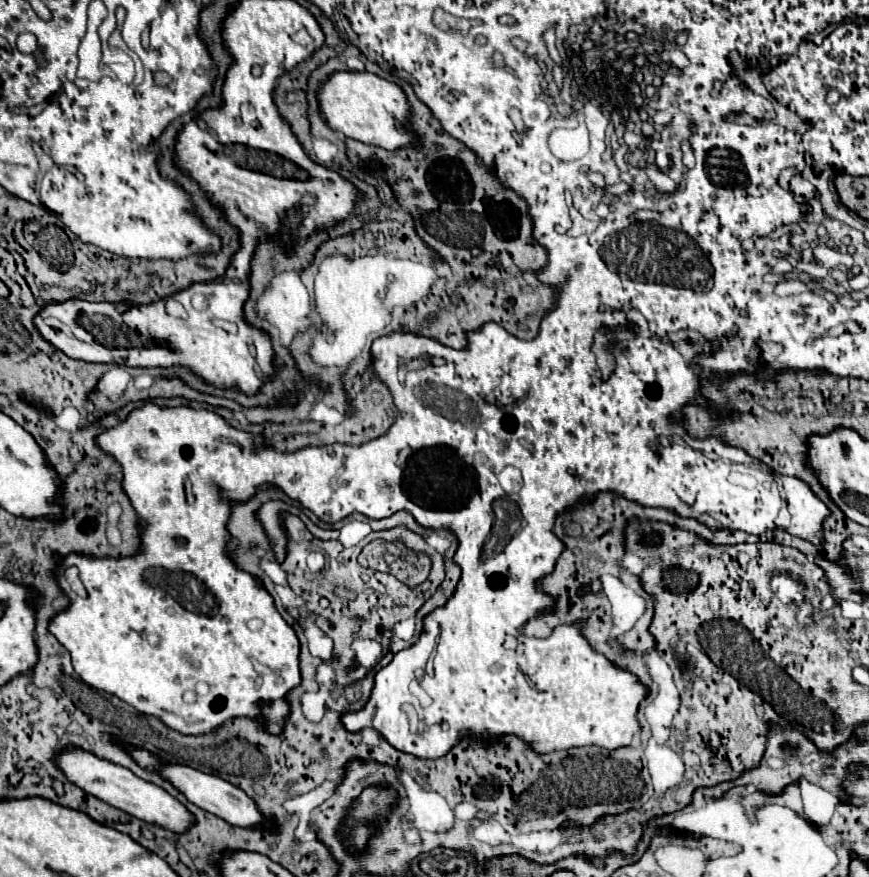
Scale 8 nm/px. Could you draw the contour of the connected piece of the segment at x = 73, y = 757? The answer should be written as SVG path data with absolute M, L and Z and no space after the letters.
M75 747L59 753L55 757L55 763L59 765L59 769L67 775L67 779L71 783L79 785L83 791L95 795L97 799L101 799L101 801L141 819L141 821L155 823L155 825L169 829L173 833L185 833L195 825L195 815L183 803L179 803L175 797L171 797L165 789L157 787L155 783L139 779L135 773L131 773L129 769L125 769L121 765L109 763L105 759L95 757L89 751L75 749Z

